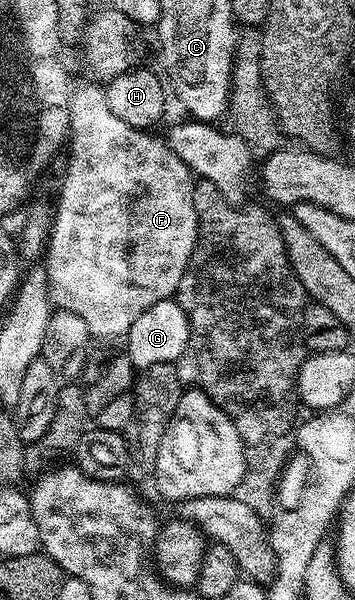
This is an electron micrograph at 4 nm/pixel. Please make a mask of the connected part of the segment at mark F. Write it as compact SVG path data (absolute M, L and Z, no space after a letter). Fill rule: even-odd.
M90 82L83 83L80 87L78 84L71 92L71 104L69 105L71 161L68 163L67 173L63 177L63 188L59 191L59 204L53 207L53 222L47 241L45 266L52 304L58 310L77 313L77 317L85 317L85 325L89 325L89 333L99 340L111 339L114 335L126 336L133 321L137 321L137 317L141 317L141 313L145 313L145 309L157 305L157 301L172 298L178 292L179 282L189 265L191 254L195 248L198 225L196 210L193 207L193 189L196 180L193 178L191 170L185 165L185 161L181 161L181 157L177 157L177 153L173 153L166 138L159 136L158 139L150 130L125 125L125 121L121 121L121 117L116 117L113 109L109 109L106 90L98 82Z

